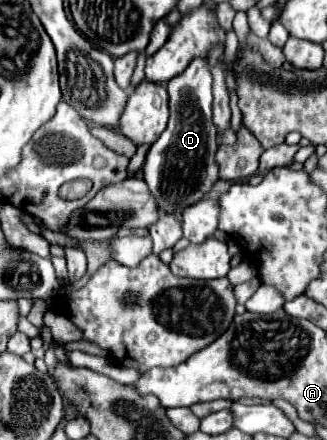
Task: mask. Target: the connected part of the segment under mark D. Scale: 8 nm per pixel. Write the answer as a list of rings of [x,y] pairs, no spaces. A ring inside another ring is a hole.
[[[195,57],[187,69],[167,83],[169,93],[169,123],[161,137],[149,147],[145,163],[141,167],[143,179],[149,185],[151,195],[155,197],[161,211],[181,211],[199,199],[213,187],[217,181],[215,165],[215,125],[211,121],[211,71],[207,59]]]

